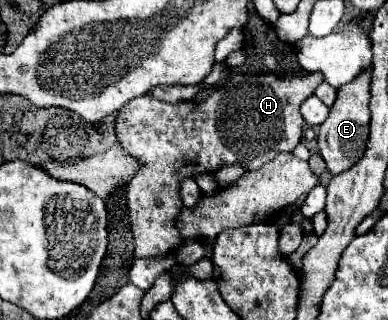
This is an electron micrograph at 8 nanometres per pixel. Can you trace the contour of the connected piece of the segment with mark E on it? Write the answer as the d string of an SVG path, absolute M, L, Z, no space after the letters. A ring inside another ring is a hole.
M364 70L364 74L360 74L360 78L354 78L352 82L338 88L336 102L332 104L326 122L318 128L320 156L324 158L328 170L334 176L348 170L352 164L356 164L366 150L368 132L370 132L368 100L370 100L370 70Z

